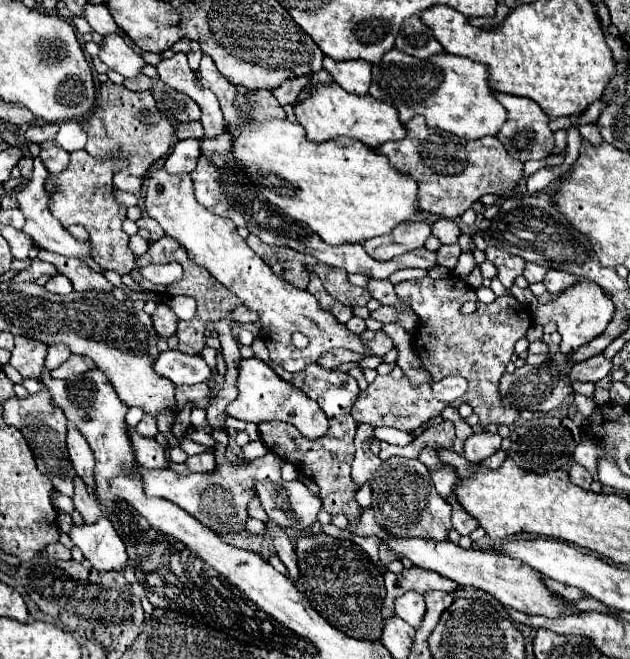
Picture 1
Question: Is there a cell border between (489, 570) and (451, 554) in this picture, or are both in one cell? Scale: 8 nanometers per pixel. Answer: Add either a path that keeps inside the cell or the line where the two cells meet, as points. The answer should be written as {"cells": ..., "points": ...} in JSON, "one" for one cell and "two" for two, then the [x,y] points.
{"cells":"one","points":[[472,560]]}

